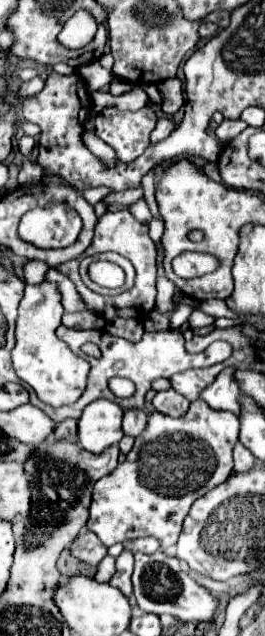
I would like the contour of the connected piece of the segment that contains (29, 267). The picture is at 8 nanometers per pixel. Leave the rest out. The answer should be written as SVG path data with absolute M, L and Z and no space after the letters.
M27 261L25 263L25 277L27 277L27 283L29 285L39 285L39 283L45 283L45 275L49 271L49 265L43 263L43 261Z

